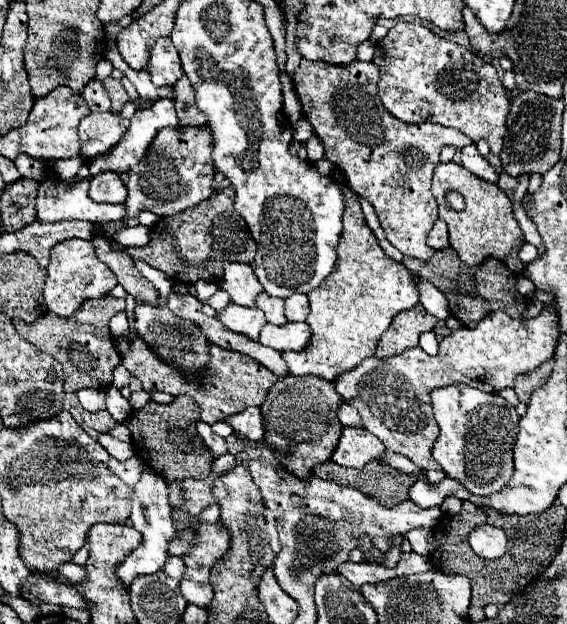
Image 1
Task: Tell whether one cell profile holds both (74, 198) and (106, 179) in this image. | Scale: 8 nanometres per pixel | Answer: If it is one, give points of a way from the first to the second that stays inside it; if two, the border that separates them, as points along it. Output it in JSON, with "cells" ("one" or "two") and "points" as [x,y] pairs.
{"cells":"two","points":[[90,179],[89,196],[92,201],[95,201],[96,203],[125,203]]}

